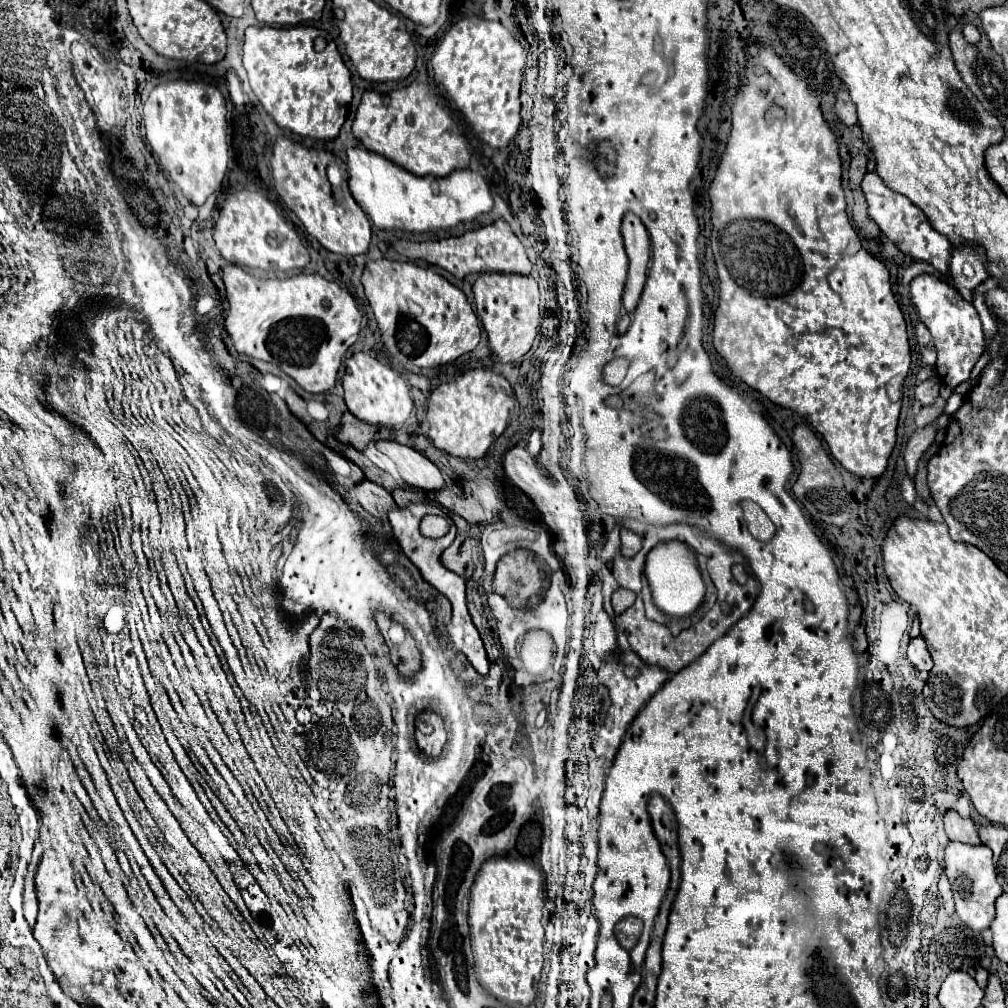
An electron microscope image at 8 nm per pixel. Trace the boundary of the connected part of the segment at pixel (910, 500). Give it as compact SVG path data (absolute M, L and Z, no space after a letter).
M906 477L904 483L902 483L902 497L904 497L904 501L906 501L910 507L914 507L916 491L914 491L914 481L912 481L910 477Z

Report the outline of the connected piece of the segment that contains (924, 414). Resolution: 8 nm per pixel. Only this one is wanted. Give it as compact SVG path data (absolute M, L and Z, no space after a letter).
M938 397L934 405L930 405L930 407L922 407L922 409L916 413L916 417L914 417L916 425L918 425L918 427L926 427L930 421L934 421L934 419L942 413L944 405L946 405L946 401L944 401L942 397Z

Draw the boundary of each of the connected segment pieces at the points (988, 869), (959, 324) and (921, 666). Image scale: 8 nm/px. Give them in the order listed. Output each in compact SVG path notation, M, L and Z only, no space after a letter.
M950 841L946 847L946 875L950 879L954 901L956 901L956 915L964 925L972 931L984 931L994 921L994 903L1002 895L1002 887L996 881L996 867L992 861L990 847L966 845L958 841Z
M918 275L910 283L910 293L912 293L912 303L918 309L920 321L932 333L938 351L938 363L936 363L938 375L950 387L960 385L970 377L972 367L984 353L984 331L974 305L966 301L950 283L942 281L936 275Z
M916 637L916 639L910 641L910 645L908 645L908 659L922 673L928 673L932 669L932 657L930 657L928 645L926 645L926 641L922 637Z

